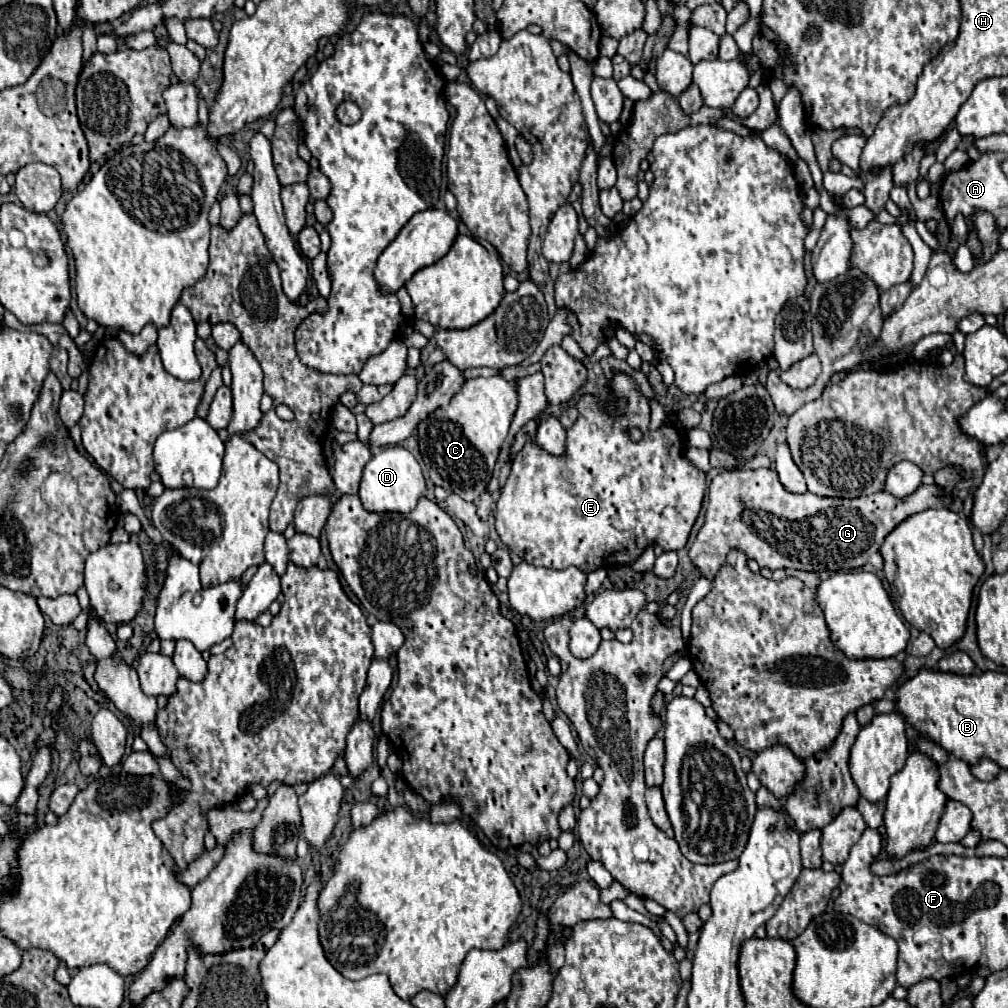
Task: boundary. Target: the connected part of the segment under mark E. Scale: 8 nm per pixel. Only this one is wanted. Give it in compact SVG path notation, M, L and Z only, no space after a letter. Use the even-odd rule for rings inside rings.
M615 372L609 388L615 396L615 408L611 410L591 394L579 398L579 418L567 428L565 454L553 456L537 446L537 442L527 442L513 458L509 478L497 500L497 534L511 552L529 564L555 570L577 566L583 572L593 572L599 568L629 566L655 544L665 552L681 550L687 544L701 510L707 476L687 460L685 436L681 430L675 430L671 424L663 424L655 432L647 428L651 408L629 374ZM629 426L637 426L643 432L643 438L635 444L629 442L625 434Z

